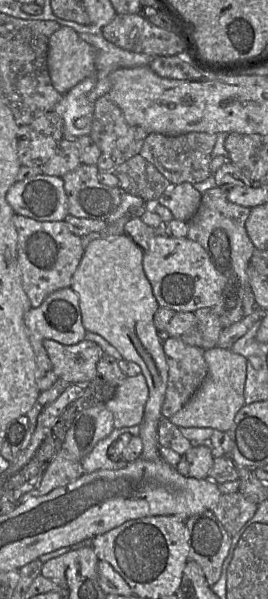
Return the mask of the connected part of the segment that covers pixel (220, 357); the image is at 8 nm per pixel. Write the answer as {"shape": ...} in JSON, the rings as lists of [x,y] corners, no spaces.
{"shape":[[[217,346],[205,350],[204,359],[208,366],[208,372],[203,383],[182,409],[168,419],[179,428],[210,427],[218,431],[228,432],[236,413],[245,404],[247,360],[242,355],[233,353],[230,349]]]}

